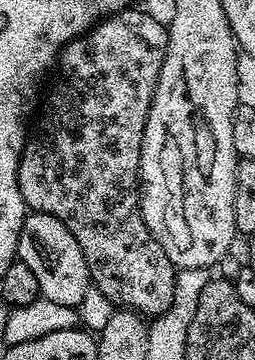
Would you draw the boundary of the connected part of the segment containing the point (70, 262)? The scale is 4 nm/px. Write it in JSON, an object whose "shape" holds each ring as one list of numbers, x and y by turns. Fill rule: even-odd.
{"shape":[[26,213,23,228,19,232,17,258,27,264,31,272,35,272,36,278,39,279,41,297,55,300,55,304,77,307,91,284,87,260,83,256,83,248,79,248,79,240,75,240,69,229,59,220,55,220,55,216]]}

